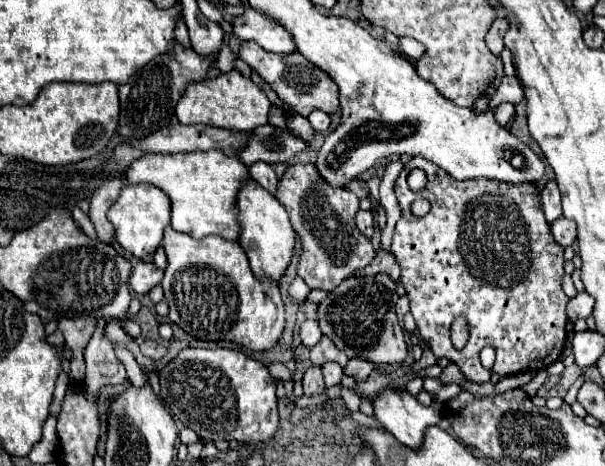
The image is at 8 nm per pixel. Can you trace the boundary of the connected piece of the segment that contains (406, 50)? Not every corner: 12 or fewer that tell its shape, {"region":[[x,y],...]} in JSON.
{"region":[[401,38],[399,48],[407,58],[419,60],[425,44],[413,38]]}

